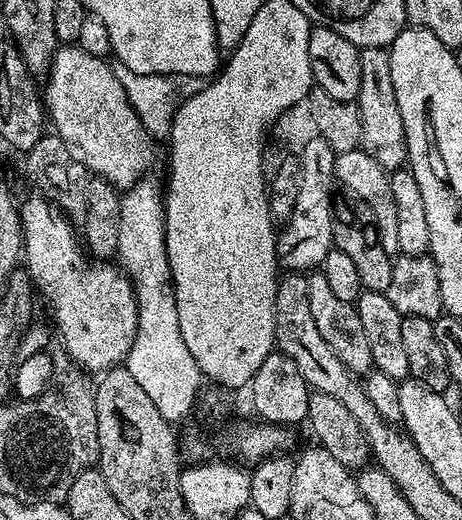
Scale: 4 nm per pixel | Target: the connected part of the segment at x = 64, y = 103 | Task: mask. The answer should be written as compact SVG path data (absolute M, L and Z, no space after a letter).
M78 45L60 46L45 76L45 115L50 126L55 126L54 134L67 142L92 176L116 189L126 189L150 172L147 170L155 159L156 144L115 76L115 67L107 62L85 53Z

